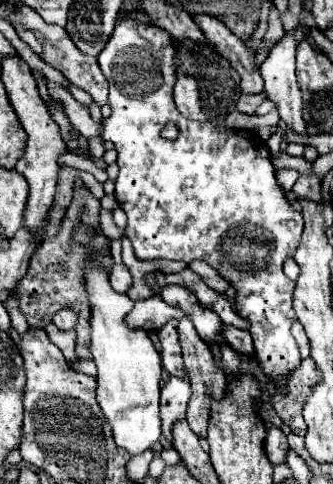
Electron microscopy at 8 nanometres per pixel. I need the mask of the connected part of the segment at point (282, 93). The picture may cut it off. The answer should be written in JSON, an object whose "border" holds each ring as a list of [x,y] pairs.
{"border":[[[288,33],[282,41],[278,41],[270,55],[266,57],[266,61],[260,65],[260,73],[264,77],[264,97],[270,99],[278,113],[280,113],[280,119],[300,137],[306,137],[308,131],[306,131],[306,123],[302,121],[302,93],[300,93],[300,87],[298,87],[298,81],[296,81],[296,45],[298,41]]]}

